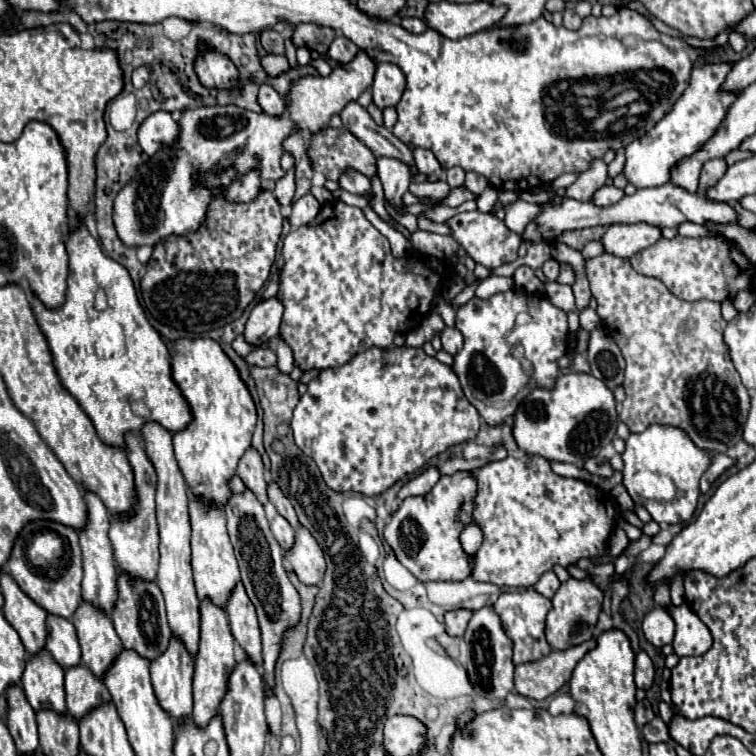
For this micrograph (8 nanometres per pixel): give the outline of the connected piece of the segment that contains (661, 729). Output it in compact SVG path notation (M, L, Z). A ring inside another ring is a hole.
M655 717L653 721L649 721L649 723L643 727L643 735L645 735L645 739L647 739L649 743L669 741L669 735L665 735L665 731L667 731L667 727L665 727L665 723L663 723L659 717Z

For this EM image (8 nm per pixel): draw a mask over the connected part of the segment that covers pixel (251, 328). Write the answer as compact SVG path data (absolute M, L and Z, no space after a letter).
M273 297L269 301L263 301L253 307L243 337L249 345L259 347L267 343L269 339L279 335L279 325L281 325L281 315L283 315L283 305Z

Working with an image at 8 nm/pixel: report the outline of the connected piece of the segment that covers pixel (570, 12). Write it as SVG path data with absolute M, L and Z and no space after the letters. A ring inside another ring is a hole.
M567 7L563 11L563 27L571 29L571 31L577 31L581 27L581 17L575 13L573 7Z

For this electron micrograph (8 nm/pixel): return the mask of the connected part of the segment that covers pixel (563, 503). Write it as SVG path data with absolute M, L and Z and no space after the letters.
M507 455L501 461L491 461L483 467L471 469L477 479L475 507L471 513L471 523L483 531L483 543L473 559L471 577L481 583L493 583L499 587L529 587L539 581L545 571L553 565L575 565L579 559L593 559L605 553L609 533L615 527L617 507L613 497L593 483L581 479L567 479L553 473L551 465L543 457Z

